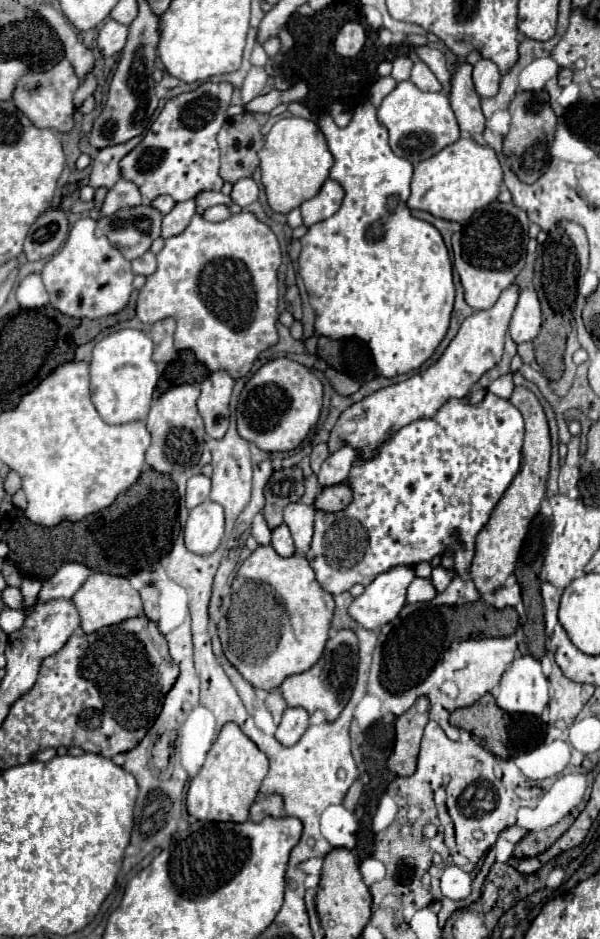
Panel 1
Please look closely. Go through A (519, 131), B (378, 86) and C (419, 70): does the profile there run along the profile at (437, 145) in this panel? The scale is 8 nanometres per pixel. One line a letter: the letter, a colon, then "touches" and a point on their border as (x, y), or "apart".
A: apart
B: touches (387, 93)
C: touches (423, 89)

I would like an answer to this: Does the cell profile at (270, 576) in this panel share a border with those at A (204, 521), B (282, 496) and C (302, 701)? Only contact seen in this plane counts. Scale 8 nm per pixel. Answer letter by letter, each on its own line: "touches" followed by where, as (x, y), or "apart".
A: apart
B: apart
C: touches (309, 667)

